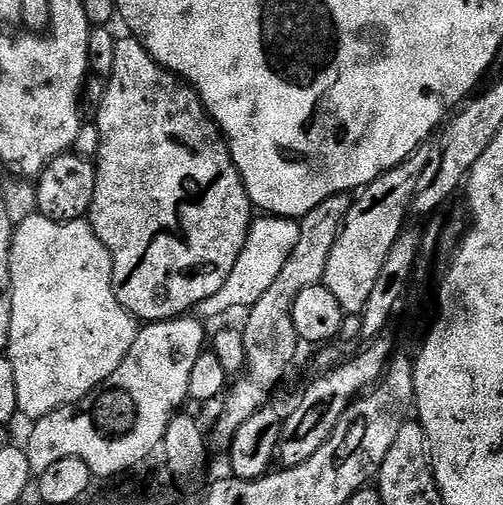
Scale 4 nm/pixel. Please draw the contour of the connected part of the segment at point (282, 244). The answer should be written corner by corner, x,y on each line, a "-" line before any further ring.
265,215
256,218
249,227
247,241
244,242
239,260
235,261
231,276
227,277
226,284
219,292
199,303
195,308
196,316
203,321
210,321
209,319
221,317
233,309
245,311
253,307
271,289
272,282
287,263
287,258
291,257
291,252
299,241
300,227
296,220
284,216

